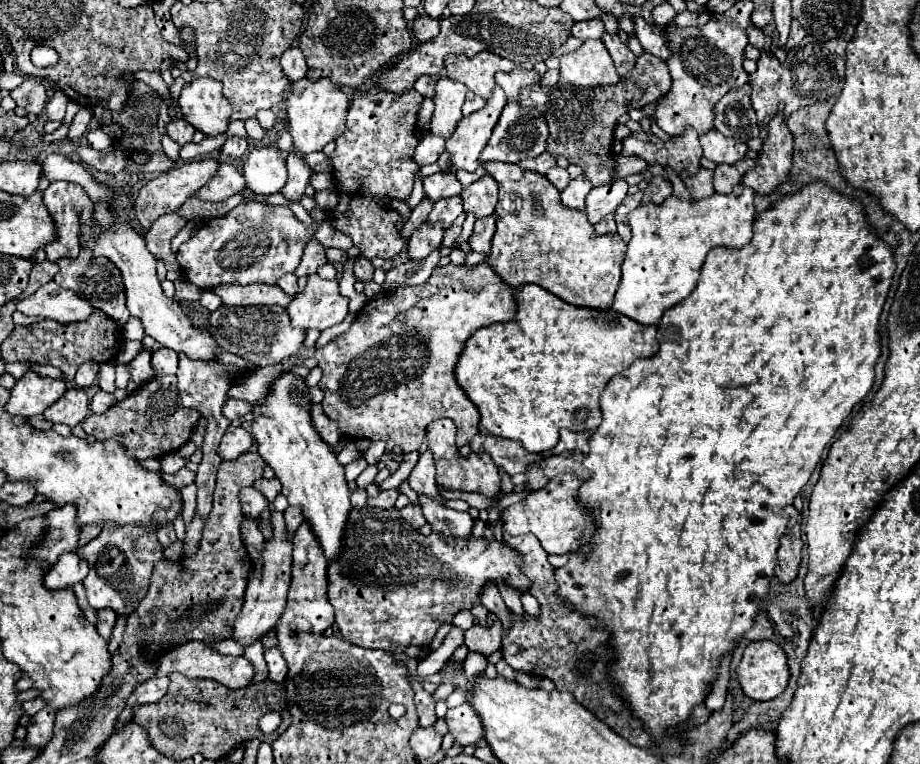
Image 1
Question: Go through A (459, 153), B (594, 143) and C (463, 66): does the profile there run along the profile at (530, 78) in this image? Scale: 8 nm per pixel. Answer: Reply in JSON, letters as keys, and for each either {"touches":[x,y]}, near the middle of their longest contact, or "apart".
{"A":{"touches":[502,91]},"B":{"touches":[526,87]},"C":{"touches":[502,71]}}

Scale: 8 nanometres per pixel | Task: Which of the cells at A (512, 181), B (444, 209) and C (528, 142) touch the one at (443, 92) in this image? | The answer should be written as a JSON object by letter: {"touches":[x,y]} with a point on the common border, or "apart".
{"A":"apart","B":"apart","C":"apart"}

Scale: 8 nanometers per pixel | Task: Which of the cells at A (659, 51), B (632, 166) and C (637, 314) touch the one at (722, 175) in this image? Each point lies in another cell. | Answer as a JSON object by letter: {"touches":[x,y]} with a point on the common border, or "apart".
{"A":"apart","B":"apart","C":{"touches":[728,192]}}

